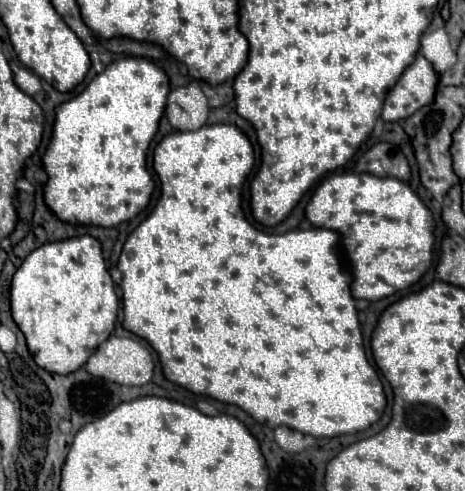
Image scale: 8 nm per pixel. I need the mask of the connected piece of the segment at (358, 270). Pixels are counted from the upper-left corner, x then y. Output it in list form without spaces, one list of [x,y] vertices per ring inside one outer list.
[[[332,174],[324,178],[306,206],[306,218],[318,228],[340,232],[348,258],[354,264],[352,296],[382,300],[410,288],[432,264],[434,216],[420,196],[394,176]]]

